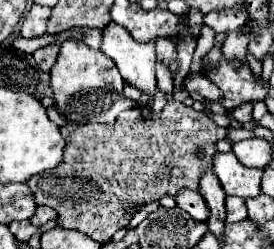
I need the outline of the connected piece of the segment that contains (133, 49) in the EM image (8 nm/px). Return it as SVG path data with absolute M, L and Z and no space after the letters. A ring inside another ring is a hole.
M108 23L108 27L102 29L100 49L116 63L118 71L128 83L132 83L142 93L148 93L150 97L154 95L156 91L154 43L140 43L132 39L132 35L124 27Z

